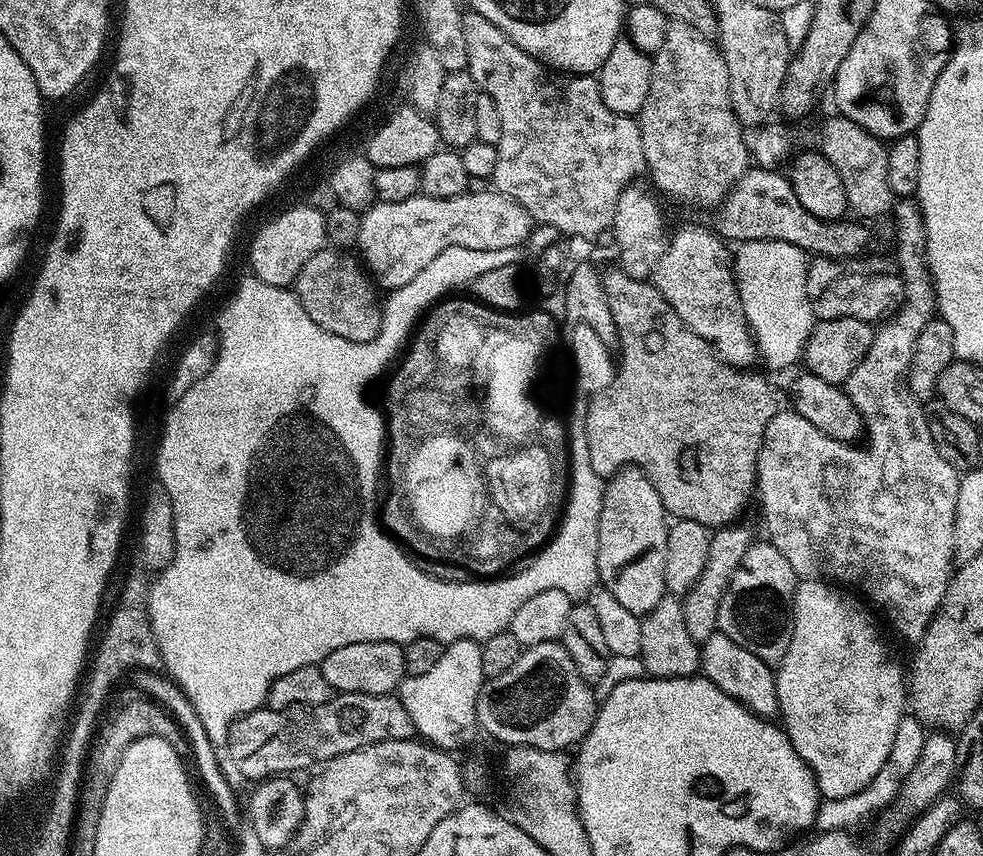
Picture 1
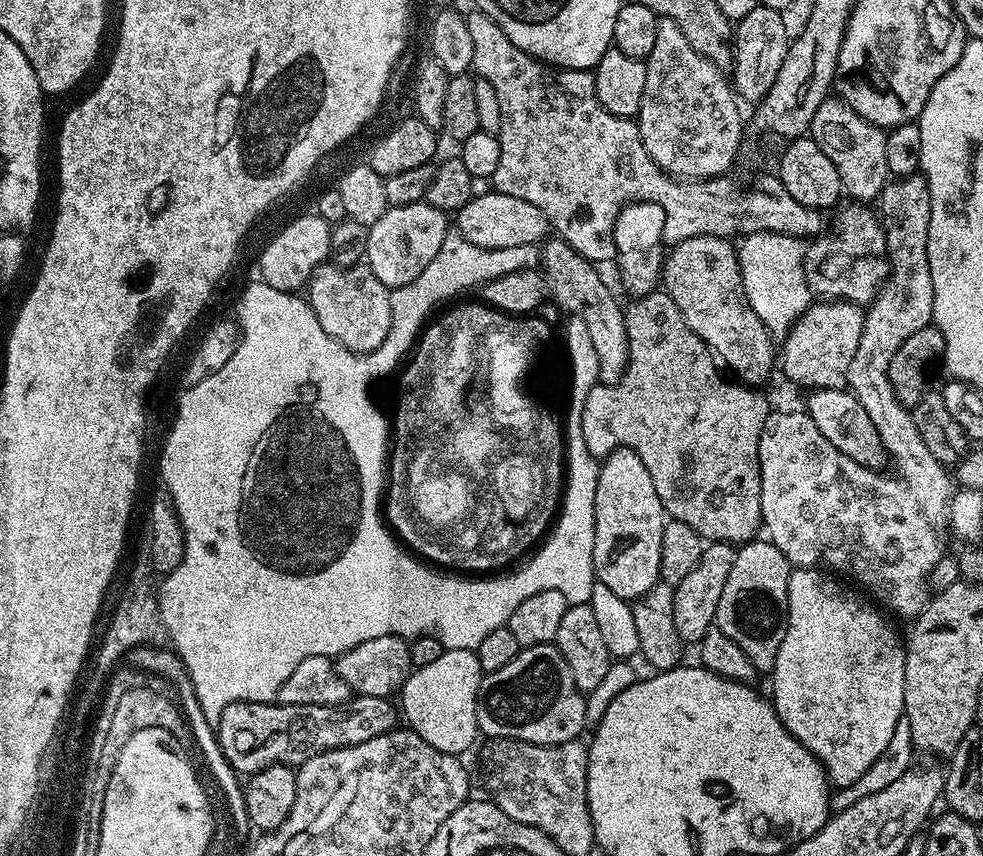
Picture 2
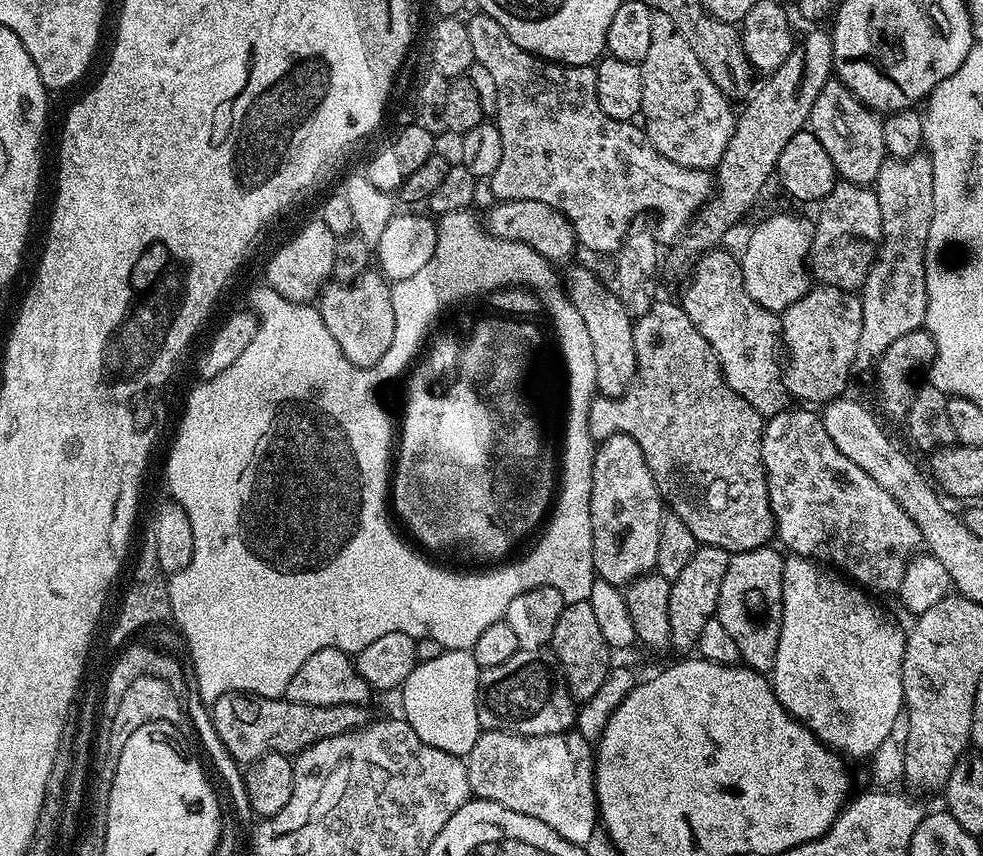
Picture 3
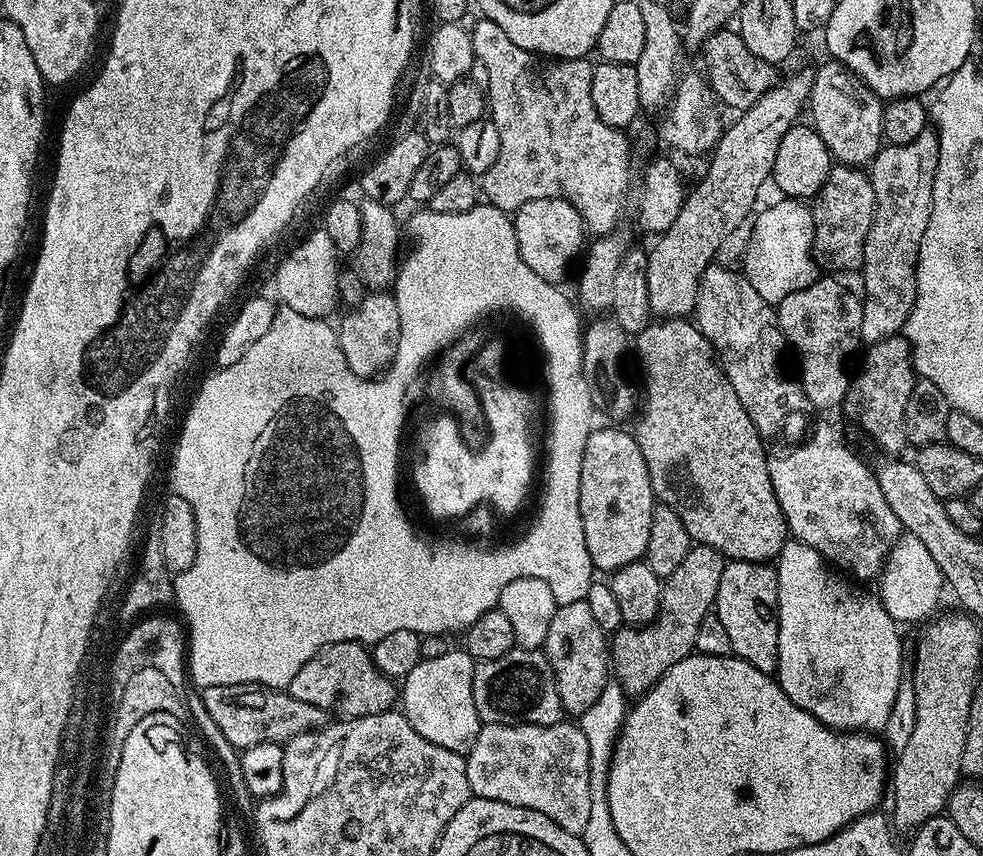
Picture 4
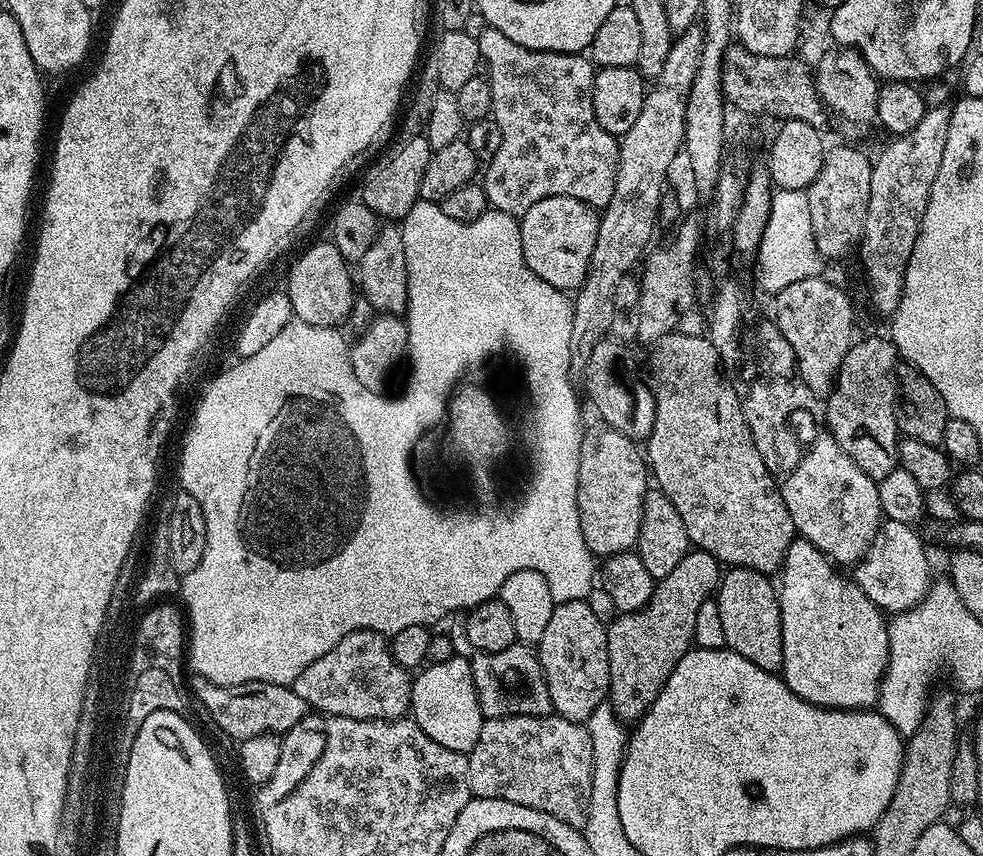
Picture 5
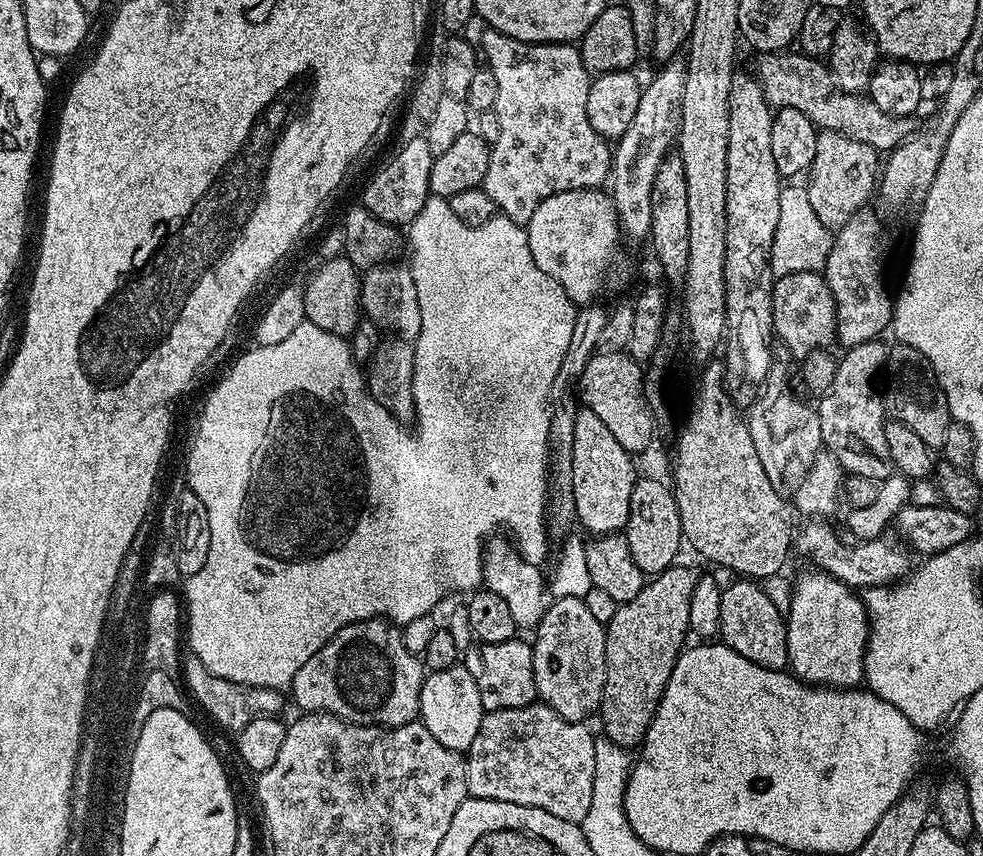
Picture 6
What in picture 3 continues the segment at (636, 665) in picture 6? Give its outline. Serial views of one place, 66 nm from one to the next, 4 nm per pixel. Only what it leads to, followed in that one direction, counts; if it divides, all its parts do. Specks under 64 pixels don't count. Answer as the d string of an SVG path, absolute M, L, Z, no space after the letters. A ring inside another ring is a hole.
M705 544L697 547L694 558L686 562L686 567L678 578L672 581L670 590L670 634L671 647L695 649L698 638L702 634L706 622L713 620L718 606L718 594L722 590L722 578L726 578L726 570L730 554L718 546Z

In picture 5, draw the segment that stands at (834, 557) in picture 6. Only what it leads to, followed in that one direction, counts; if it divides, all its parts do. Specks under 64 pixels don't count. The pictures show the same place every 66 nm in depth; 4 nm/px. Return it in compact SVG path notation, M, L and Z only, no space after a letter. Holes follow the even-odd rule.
M885 519L868 553L855 565L856 584L864 591L866 598L870 598L885 614L905 612L915 604L921 604L933 583L928 556L924 553L923 542L916 537L916 530L913 525Z

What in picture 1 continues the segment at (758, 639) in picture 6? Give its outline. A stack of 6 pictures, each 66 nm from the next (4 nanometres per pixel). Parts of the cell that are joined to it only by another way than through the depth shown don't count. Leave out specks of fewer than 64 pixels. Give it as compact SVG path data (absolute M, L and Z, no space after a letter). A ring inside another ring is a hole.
M753 542L726 586L722 606L718 606L717 629L734 638L738 646L750 650L750 654L762 658L762 662L779 666L782 658L786 658L786 650L790 650L797 583L794 566L786 562L782 550L767 542Z

